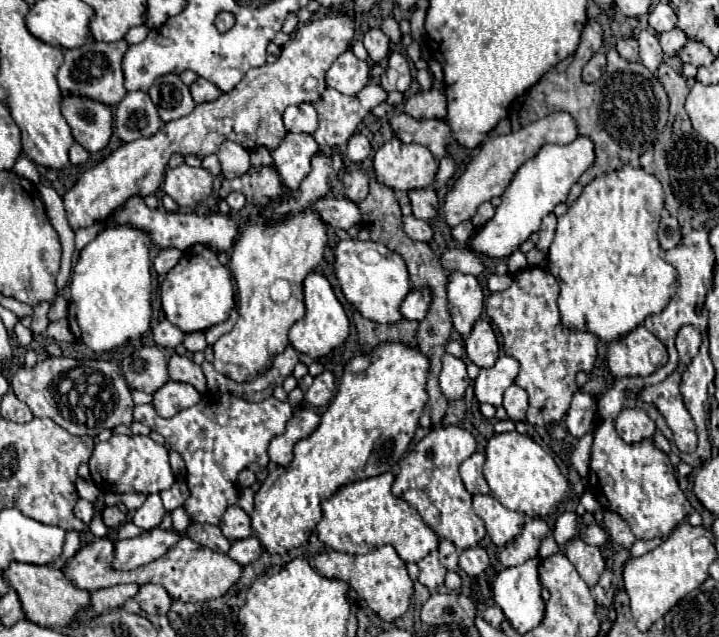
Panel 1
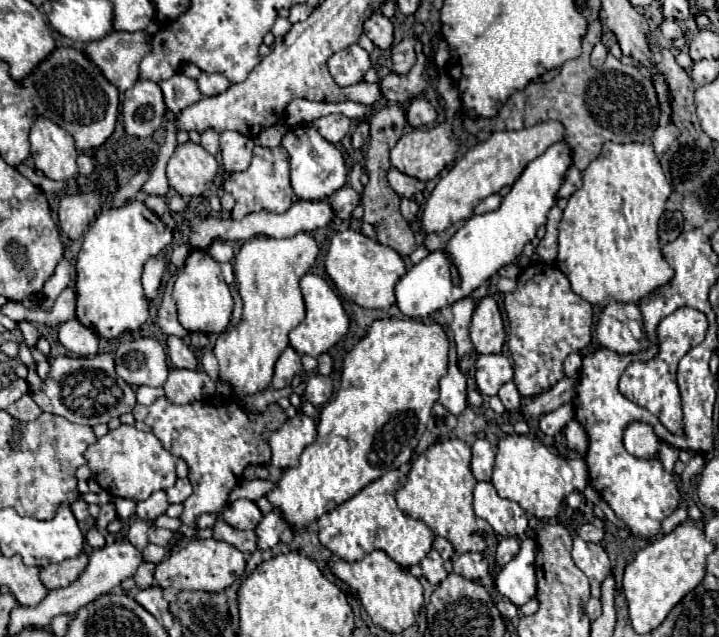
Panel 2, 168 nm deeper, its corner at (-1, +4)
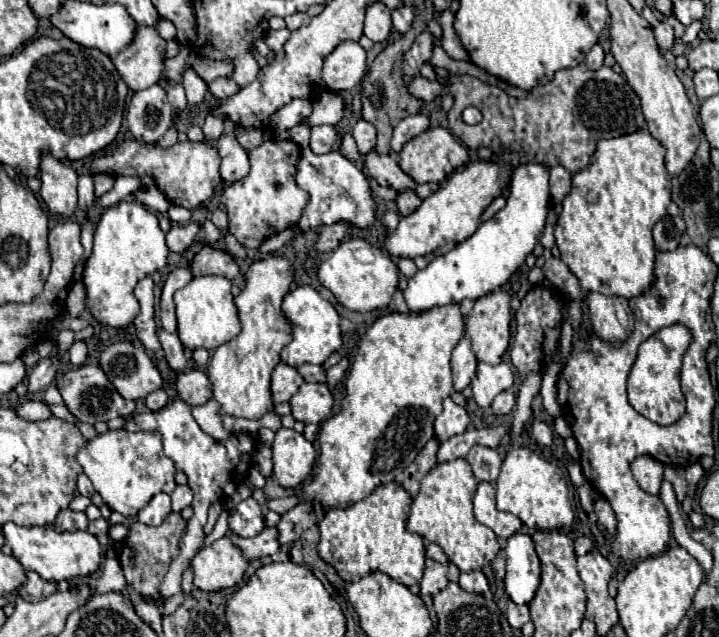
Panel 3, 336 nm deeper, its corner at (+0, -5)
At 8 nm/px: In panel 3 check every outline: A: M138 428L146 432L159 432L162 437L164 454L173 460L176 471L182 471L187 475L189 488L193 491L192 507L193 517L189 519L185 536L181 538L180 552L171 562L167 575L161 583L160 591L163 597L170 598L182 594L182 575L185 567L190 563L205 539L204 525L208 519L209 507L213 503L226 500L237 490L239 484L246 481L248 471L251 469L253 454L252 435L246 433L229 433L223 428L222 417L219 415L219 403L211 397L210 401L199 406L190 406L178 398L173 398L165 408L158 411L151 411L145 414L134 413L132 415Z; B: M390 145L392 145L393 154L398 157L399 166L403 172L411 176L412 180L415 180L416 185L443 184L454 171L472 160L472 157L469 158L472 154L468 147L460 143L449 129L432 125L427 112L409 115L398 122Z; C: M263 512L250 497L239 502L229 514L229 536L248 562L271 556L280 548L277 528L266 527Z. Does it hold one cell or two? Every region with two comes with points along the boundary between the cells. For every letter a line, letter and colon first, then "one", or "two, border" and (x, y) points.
A: two, border (190, 406), (190, 413), (204, 431), (218, 440), (225, 440), (230, 433)
B: two, border (431, 124), (421, 133), (409, 139), (402, 146), (397, 156)
C: two, border (265, 526), (256, 535), (248, 537), (230, 533)

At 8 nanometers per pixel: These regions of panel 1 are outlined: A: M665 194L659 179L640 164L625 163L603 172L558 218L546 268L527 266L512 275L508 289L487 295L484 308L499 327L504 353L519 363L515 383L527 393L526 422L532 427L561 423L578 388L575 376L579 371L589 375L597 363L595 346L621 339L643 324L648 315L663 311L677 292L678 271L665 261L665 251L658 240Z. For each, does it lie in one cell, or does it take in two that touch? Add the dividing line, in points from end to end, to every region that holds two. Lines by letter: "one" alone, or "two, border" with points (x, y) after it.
A: two, border (546, 267), (558, 281), (557, 305), (561, 321), (566, 326), (592, 332), (599, 343)

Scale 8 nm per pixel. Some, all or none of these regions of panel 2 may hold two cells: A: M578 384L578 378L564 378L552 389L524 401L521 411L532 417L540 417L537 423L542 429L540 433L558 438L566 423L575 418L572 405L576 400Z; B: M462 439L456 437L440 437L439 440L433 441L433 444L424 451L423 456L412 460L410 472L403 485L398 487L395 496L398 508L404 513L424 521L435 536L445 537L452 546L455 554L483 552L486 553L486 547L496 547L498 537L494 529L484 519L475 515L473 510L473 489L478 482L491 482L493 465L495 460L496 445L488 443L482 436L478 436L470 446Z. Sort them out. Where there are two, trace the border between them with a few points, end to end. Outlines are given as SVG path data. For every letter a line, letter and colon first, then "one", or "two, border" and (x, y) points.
A: two, border (571, 405), (559, 406), (540, 417)
B: two, border (471, 446), (469, 467), (473, 476), (478, 481)

